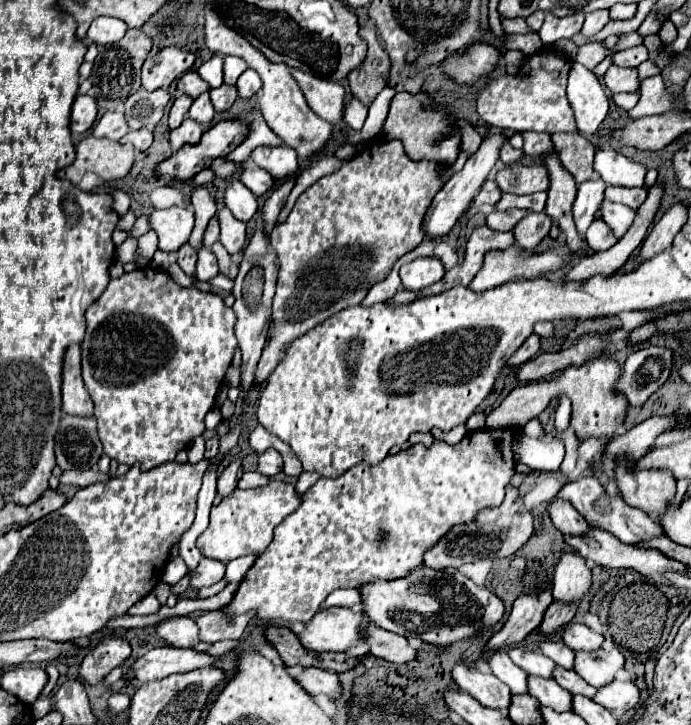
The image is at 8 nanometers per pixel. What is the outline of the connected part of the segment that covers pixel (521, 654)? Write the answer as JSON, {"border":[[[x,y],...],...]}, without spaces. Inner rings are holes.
{"border":[[[512,647],[512,649],[508,649],[508,655],[528,675],[536,675],[536,677],[544,677],[544,679],[554,679],[556,663],[552,659],[548,659],[546,655],[542,655],[540,651],[528,651],[524,647]]]}

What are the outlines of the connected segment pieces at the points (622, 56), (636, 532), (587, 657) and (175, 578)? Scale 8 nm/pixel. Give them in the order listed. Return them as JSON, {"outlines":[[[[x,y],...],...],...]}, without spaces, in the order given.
{"outlines":[[[[636,45],[624,51],[618,51],[614,55],[614,65],[622,65],[622,67],[638,67],[642,61],[648,59],[648,49],[646,45]]],[[[582,477],[582,479],[576,479],[576,481],[572,481],[572,483],[566,483],[566,485],[550,499],[550,503],[558,501],[558,499],[570,501],[570,503],[574,505],[574,509],[576,509],[592,527],[598,527],[598,529],[602,529],[602,531],[608,531],[608,533],[616,535],[622,543],[636,545],[636,543],[644,543],[644,541],[650,541],[650,539],[656,539],[656,537],[662,537],[662,535],[664,535],[664,527],[660,525],[658,519],[652,519],[652,517],[646,515],[644,511],[626,505],[622,499],[612,499],[612,497],[608,497],[606,491],[604,491],[604,487],[600,485],[600,481],[598,481],[596,477]]],[[[614,647],[614,649],[602,649],[598,651],[598,655],[578,651],[574,671],[592,687],[600,689],[612,683],[616,671],[620,671],[622,667],[624,667],[624,655]]],[[[178,556],[166,564],[161,580],[174,584],[180,581],[180,579],[182,579],[187,572],[188,568],[186,564],[184,563],[183,559]]]]}

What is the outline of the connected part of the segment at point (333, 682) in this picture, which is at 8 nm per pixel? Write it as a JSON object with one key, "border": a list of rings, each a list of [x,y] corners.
{"border":[[[308,667],[296,679],[312,695],[324,695],[328,699],[340,699],[342,697],[342,683],[340,683],[338,675],[332,673],[332,671],[324,671],[324,669],[318,669],[318,667]]]}

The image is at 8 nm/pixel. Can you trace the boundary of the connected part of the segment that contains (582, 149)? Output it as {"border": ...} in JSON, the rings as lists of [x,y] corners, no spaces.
{"border":[[[558,133],[552,135],[554,147],[560,151],[558,157],[562,165],[572,173],[576,183],[584,183],[592,177],[592,159],[594,159],[594,145],[582,137],[580,133]]]}

